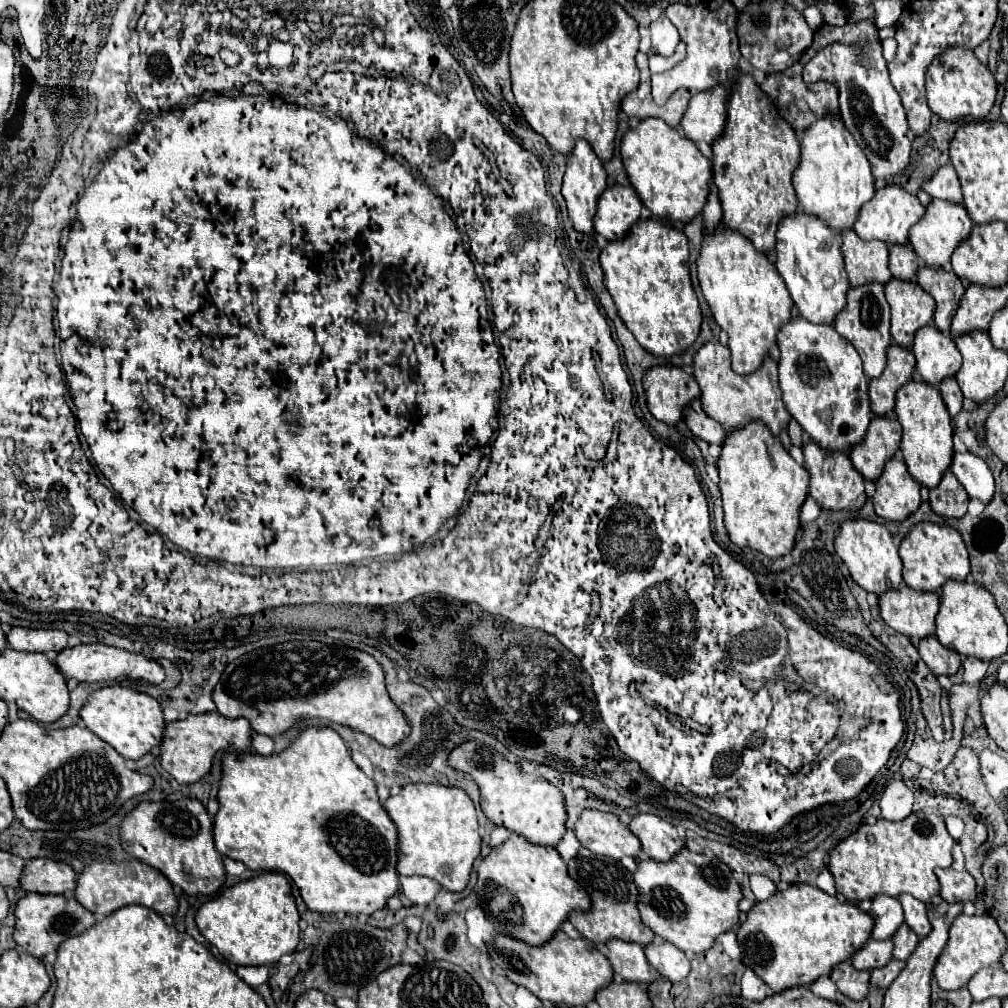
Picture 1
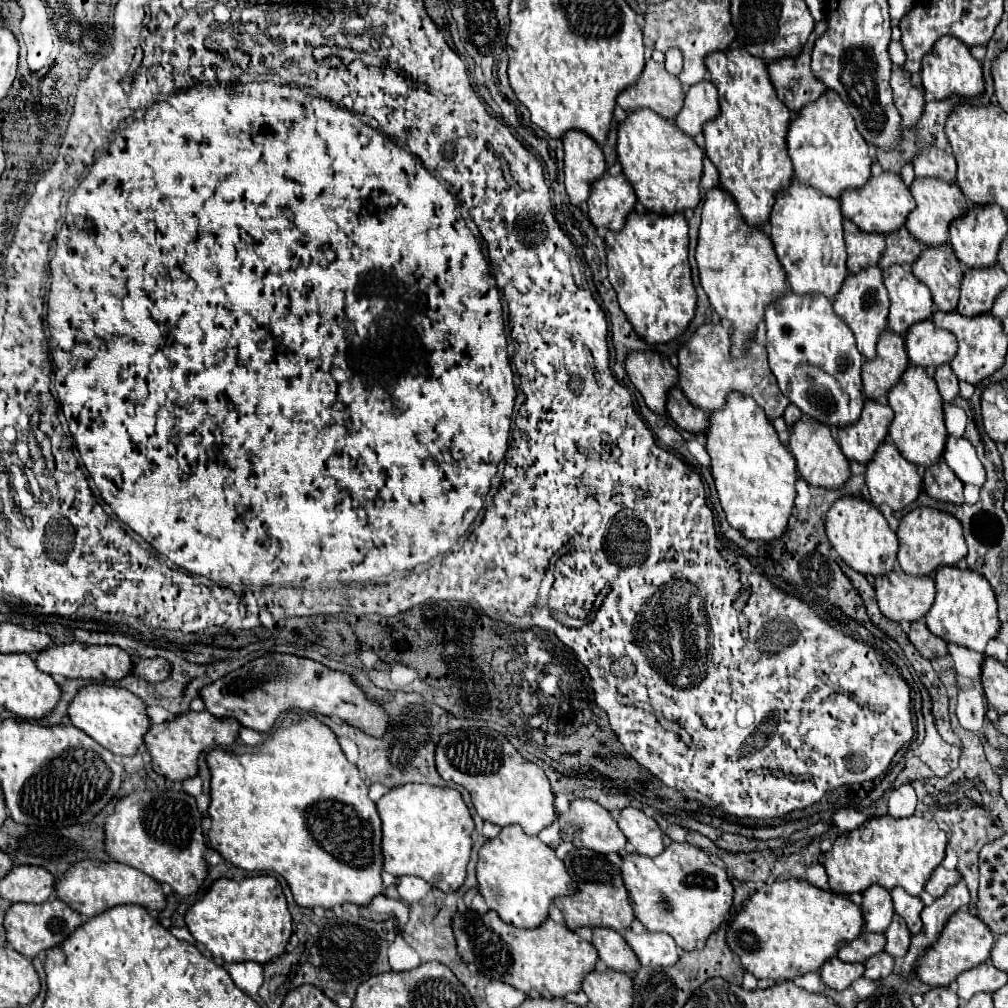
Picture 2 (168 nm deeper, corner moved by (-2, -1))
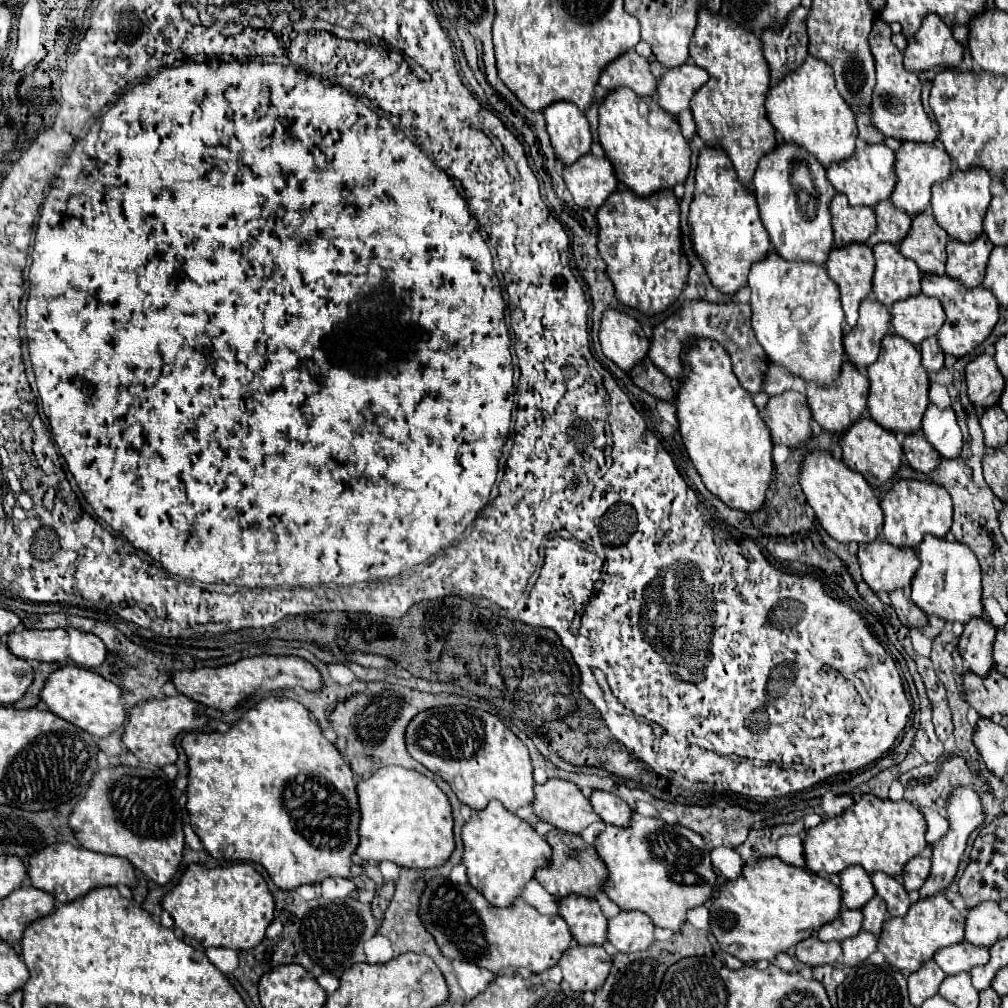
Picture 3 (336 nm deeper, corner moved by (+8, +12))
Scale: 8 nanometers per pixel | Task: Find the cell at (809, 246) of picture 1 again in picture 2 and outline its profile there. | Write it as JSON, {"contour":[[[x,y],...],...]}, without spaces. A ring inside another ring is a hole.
{"contour":[[[794,177],[786,189],[776,193],[776,203],[770,213],[770,237],[792,291],[802,295],[822,293],[826,297],[838,293],[848,275],[838,199],[822,195],[822,191]]]}

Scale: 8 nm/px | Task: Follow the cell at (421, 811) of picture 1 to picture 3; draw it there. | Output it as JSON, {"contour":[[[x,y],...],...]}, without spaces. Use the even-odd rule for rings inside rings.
{"contour":[[[384,766],[376,770],[368,780],[358,782],[358,802],[360,802],[360,846],[356,854],[366,862],[396,862],[404,868],[438,868],[454,852],[454,816],[448,796],[438,788],[438,784],[416,772],[400,766]]]}

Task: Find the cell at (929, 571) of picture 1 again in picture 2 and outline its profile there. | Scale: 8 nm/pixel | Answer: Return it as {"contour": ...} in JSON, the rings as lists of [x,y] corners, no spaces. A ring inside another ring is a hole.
{"contour":[[[916,507],[900,519],[896,529],[900,549],[898,563],[908,575],[932,575],[938,567],[956,565],[966,555],[966,543],[962,539],[962,523],[946,511],[932,507]]]}

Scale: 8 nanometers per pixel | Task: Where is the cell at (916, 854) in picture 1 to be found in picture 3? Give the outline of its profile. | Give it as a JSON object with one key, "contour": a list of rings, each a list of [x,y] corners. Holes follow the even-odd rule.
{"contour":[[[874,794],[860,796],[848,810],[844,810],[836,818],[822,820],[816,828],[810,828],[804,838],[804,856],[806,856],[806,868],[812,872],[828,872],[828,874],[840,874],[848,866],[862,866],[868,874],[874,872],[886,872],[888,876],[900,876],[904,866],[910,862],[910,858],[918,856],[926,846],[926,818],[918,808],[914,808],[906,800],[880,800]]]}

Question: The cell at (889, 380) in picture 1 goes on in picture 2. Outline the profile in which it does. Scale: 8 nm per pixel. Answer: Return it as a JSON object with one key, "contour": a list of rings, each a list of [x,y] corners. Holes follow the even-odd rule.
{"contour":[[[886,329],[876,345],[876,359],[862,365],[862,387],[870,399],[884,399],[886,391],[898,383],[898,377],[908,367],[908,355],[904,349],[904,337]]]}

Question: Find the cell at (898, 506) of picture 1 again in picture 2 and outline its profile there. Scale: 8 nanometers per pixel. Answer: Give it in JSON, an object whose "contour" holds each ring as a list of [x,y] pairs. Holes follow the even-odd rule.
{"contour":[[[884,441],[878,451],[874,453],[874,459],[870,463],[866,463],[866,487],[870,491],[870,499],[872,503],[878,507],[882,503],[890,505],[892,511],[900,511],[906,505],[910,505],[912,501],[916,501],[918,493],[920,493],[920,485],[922,479],[918,475],[918,467],[912,465],[910,461],[906,461],[902,457],[902,453],[892,445],[892,441]]]}

